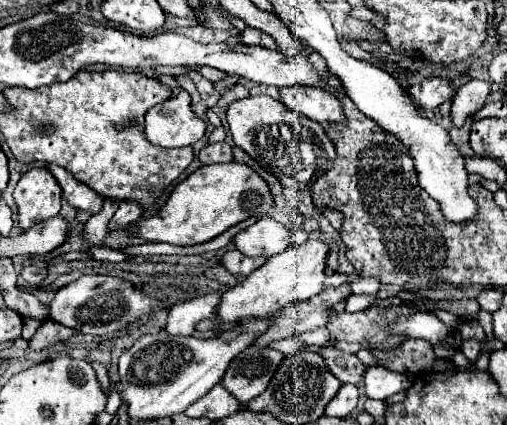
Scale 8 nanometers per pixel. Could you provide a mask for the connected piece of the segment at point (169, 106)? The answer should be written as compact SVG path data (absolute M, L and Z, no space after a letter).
M186 91L154 105L146 113L146 137L158 147L192 145L204 137L204 131L206 123L192 111Z

